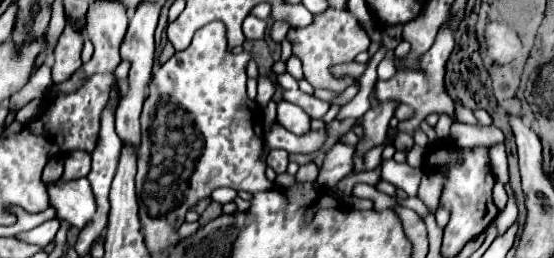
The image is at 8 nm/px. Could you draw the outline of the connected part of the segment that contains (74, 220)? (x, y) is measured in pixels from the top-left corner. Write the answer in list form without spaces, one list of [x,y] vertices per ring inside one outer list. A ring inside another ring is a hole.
[[[87,178],[77,180],[55,180],[47,184],[49,204],[55,208],[57,218],[71,226],[83,228],[95,216],[95,200]]]

